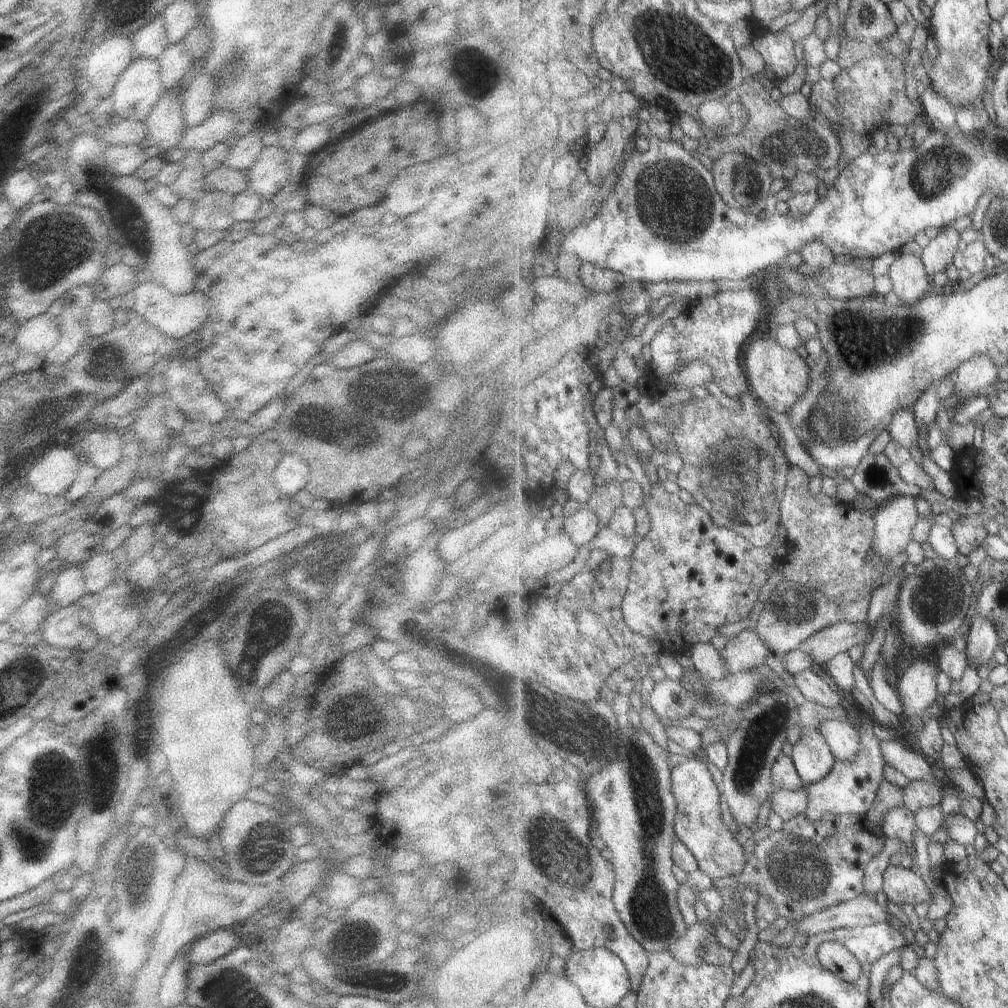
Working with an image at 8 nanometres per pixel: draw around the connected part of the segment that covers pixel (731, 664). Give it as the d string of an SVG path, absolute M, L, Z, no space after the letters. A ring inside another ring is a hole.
M745 629L720 650L729 673L750 671L763 664L770 648L761 640L755 629Z

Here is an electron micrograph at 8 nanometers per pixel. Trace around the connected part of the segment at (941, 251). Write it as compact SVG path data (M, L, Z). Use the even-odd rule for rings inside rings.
M947 226L922 249L920 257L931 278L937 272L945 272L953 262L953 256L959 250L959 240L962 240L961 233Z

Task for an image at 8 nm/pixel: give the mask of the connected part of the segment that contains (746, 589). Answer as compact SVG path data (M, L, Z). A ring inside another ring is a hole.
M661 481L658 485L650 486L650 494L651 497L644 502L650 529L643 538L638 539L632 552L632 577L622 604L622 613L635 632L658 640L668 654L681 656L689 654L695 643L711 640L723 626L749 616L762 588L774 574L773 562L777 558L769 550L756 547L735 529L718 525L711 513L701 505L686 504L676 493L665 490Z

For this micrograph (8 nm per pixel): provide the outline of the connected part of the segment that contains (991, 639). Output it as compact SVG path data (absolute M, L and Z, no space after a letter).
M985 617L973 618L970 630L967 636L967 651L970 665L986 665L995 650L1000 646L1000 632L998 624L991 619Z

